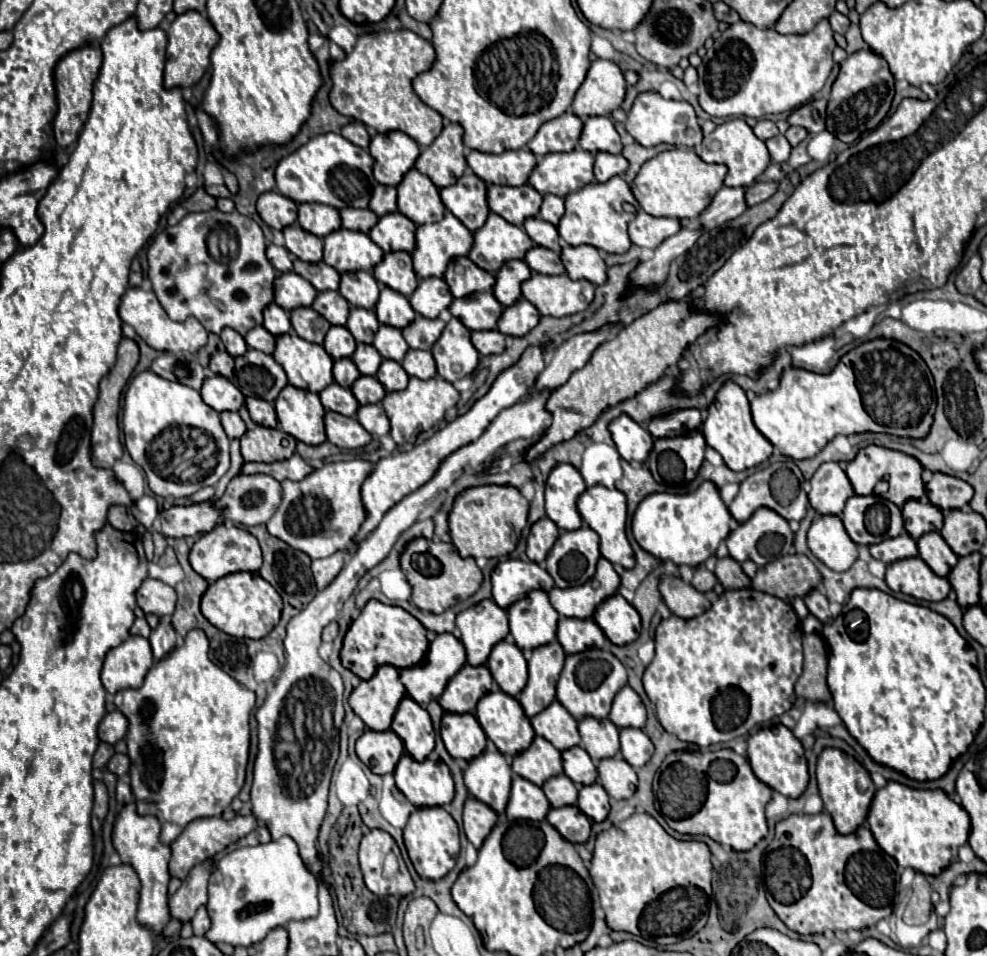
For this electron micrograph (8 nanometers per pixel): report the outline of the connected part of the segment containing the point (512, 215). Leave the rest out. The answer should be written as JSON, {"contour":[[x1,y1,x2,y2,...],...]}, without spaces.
{"contour":[[529,183,521,187,489,185,487,203,489,203,489,209,501,215,505,221,513,225,523,225,525,219,535,217,539,213,541,195]]}

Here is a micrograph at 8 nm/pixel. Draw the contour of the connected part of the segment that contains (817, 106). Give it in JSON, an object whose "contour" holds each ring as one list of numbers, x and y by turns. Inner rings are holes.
{"contour":[[825,99,809,101,807,105,801,105,799,109,795,109,791,113,787,117,787,123,805,127,809,133,819,133,819,131,825,129,825,117,827,117,825,109,827,109,827,101]]}

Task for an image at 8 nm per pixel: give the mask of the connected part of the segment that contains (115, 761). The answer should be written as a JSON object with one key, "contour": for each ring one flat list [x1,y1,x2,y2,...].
{"contour":[[115,753,109,763,107,763,107,769,115,775,125,775,129,771,129,761,127,761,127,755,123,753]]}

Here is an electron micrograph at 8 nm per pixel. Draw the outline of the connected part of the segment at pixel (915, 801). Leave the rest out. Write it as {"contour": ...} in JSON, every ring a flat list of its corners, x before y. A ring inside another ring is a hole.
{"contour":[[887,781,885,787,877,789,873,803,869,807,869,813,867,813,867,823,869,823,869,829,875,837,875,841,879,843,879,847,887,855,895,857,899,867,913,867,915,871,921,871,927,875,937,875,941,869,945,869,957,857,957,847,967,843,969,827,971,827,967,811,961,805,957,805,945,791,913,789,913,787,907,787,897,781]]}

